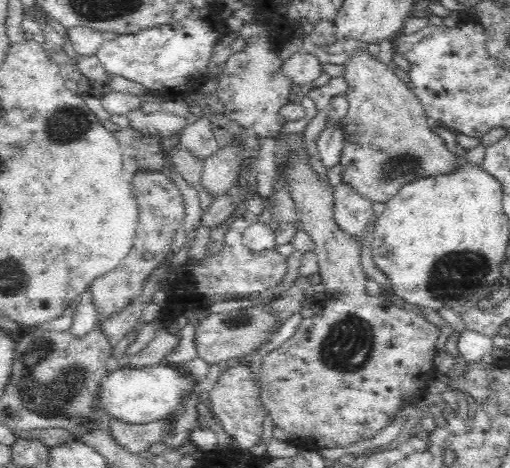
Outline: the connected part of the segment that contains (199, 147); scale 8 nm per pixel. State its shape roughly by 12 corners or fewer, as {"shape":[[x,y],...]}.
{"shape":[[191,119],[180,142],[205,158],[219,151],[211,119]]}

